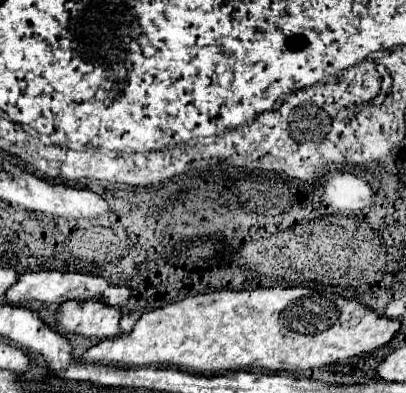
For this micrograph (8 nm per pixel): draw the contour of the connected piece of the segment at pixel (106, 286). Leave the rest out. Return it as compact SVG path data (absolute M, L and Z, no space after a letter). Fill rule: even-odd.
M27 272L21 274L19 280L5 292L5 300L9 304L15 306L23 306L29 300L37 300L43 304L61 304L65 300L77 300L77 302L85 302L85 300L99 300L109 306L117 306L121 302L125 302L129 298L129 288L125 286L113 286L107 280L99 278L99 276L87 276L87 274L71 274L71 272ZM81 296L81 300L77 300Z

